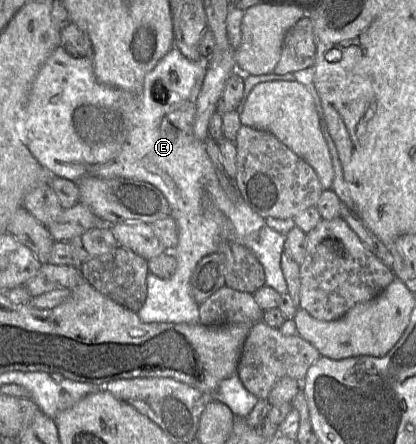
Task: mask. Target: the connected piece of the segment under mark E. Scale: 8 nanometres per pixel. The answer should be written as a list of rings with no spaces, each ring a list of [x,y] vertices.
[[[61,45],[58,46],[47,58],[39,70],[29,96],[28,104],[22,111],[21,117],[17,120],[17,132],[22,142],[27,146],[37,161],[49,172],[51,176],[62,177],[74,182],[91,176],[98,178],[127,177],[148,182],[157,187],[168,201],[171,208],[171,215],[178,229],[178,243],[173,249],[168,249],[167,254],[173,256],[177,261],[177,267],[174,274],[168,279],[162,279],[148,272],[146,278],[147,298],[137,315],[143,323],[199,323],[199,308],[192,297],[190,289],[190,279],[198,262],[205,256],[218,252],[220,244],[223,241],[235,241],[250,249],[264,268],[265,285],[272,287],[279,294],[288,292],[287,283],[281,269],[281,256],[284,249],[286,235],[281,234],[266,224],[265,218],[257,214],[238,193],[232,182],[232,191],[226,192],[217,177],[215,168],[210,157],[207,154],[205,141],[199,141],[194,135],[194,118],[196,114],[196,104],[201,87],[208,69],[209,57],[201,56],[198,60],[189,60],[176,47],[173,48],[155,65],[155,67],[146,75],[144,80],[144,89],[141,93],[133,93],[112,87],[101,83],[95,76],[92,59],[86,57],[73,57]]]

